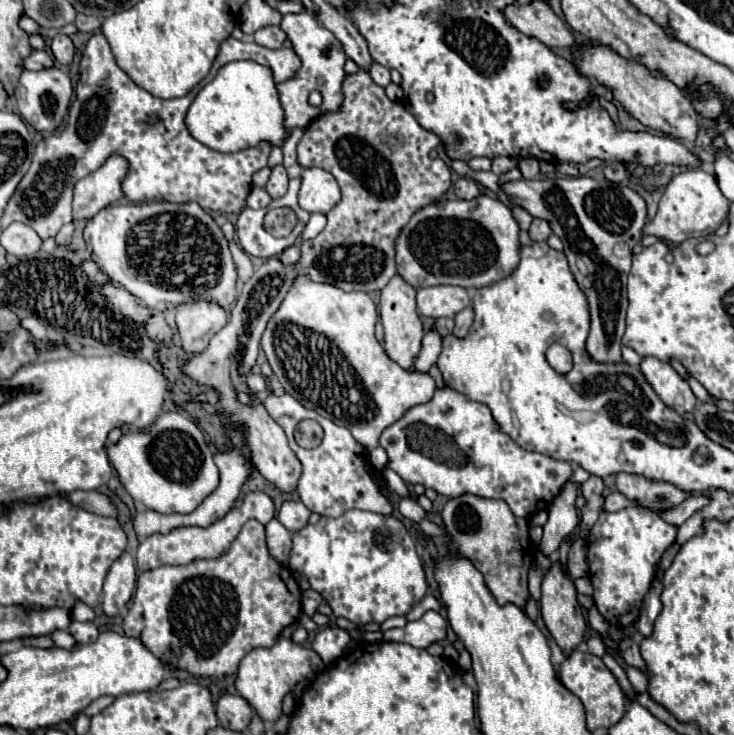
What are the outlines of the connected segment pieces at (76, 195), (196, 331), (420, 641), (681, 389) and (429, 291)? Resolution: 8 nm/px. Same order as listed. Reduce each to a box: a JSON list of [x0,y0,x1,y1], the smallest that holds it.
[[73,155,127,219],[175,301,227,355],[383,611,447,649],[639,357,697,415],[417,285,471,317]]

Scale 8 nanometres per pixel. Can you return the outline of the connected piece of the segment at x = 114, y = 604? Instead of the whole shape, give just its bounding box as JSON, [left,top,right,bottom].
[103,553,137,617]

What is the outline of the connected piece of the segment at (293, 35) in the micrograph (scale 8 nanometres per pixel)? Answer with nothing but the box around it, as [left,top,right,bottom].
[277,11,347,131]

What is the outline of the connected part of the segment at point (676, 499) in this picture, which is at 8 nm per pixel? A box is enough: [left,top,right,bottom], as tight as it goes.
[615,473,689,513]

